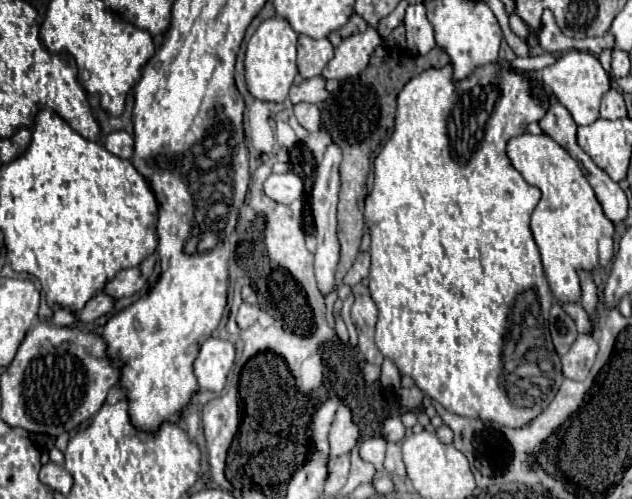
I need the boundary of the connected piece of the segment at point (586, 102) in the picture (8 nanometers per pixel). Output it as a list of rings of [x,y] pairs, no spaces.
[[[570,50],[566,54],[562,54],[554,64],[546,66],[540,72],[540,80],[562,102],[562,106],[568,108],[568,112],[572,114],[572,118],[576,120],[578,126],[592,124],[598,118],[600,98],[610,88],[610,76],[600,66],[598,58],[594,54],[590,54],[590,52],[580,52],[580,50]]]

